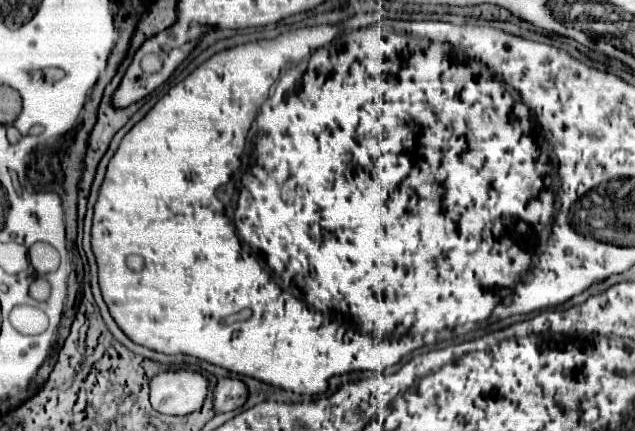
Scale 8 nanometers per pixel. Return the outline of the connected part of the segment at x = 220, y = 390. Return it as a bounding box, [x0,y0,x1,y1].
[214,378,248,412]

